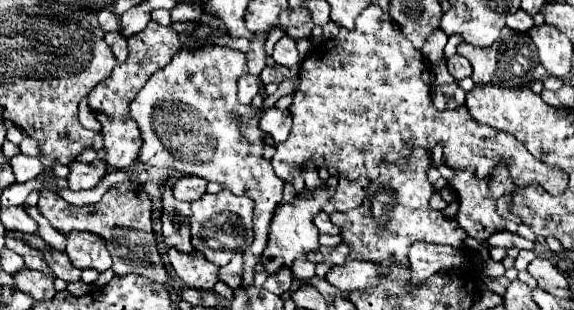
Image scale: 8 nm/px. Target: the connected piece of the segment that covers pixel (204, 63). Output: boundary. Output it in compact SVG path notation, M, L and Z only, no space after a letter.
M220 46L180 50L136 94L126 118L132 118L140 128L142 148L136 164L174 168L188 176L218 182L222 188L254 200L254 242L248 248L250 256L244 260L240 284L242 290L248 290L254 284L254 264L258 262L248 258L260 258L266 248L270 220L282 202L284 182L276 178L270 160L262 156L266 146L266 134L258 124L262 110L238 102L236 84L244 74L248 74L248 66L242 52Z

